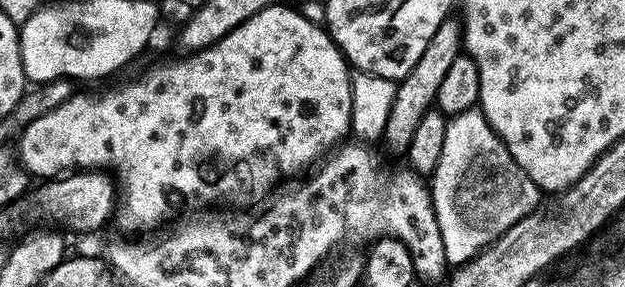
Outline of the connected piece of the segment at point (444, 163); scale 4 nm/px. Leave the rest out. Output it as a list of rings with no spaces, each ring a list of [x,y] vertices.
[[[478,107],[448,120],[445,147],[429,184],[437,227],[441,227],[441,239],[445,243],[445,262],[451,267],[464,265],[476,257],[480,249],[492,245],[513,223],[525,219],[525,215],[541,204],[537,183],[521,171]]]

